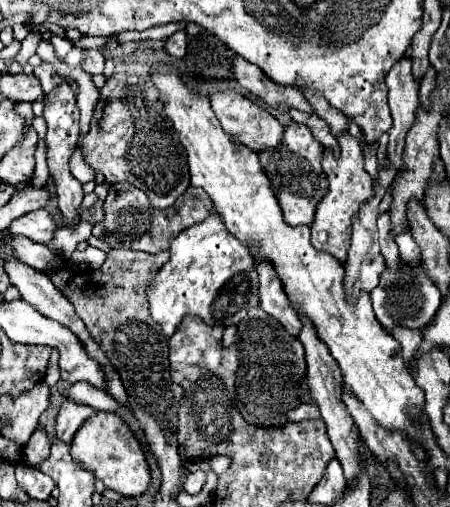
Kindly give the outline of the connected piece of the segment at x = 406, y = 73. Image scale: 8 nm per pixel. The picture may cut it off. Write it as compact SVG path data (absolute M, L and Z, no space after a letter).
M402 58L386 76L388 86L388 104L392 112L394 126L388 132L388 160L390 164L400 172L404 170L402 162L402 150L404 150L404 138L408 130L412 128L412 122L416 120L418 110L418 82L412 78L410 72L410 58Z

